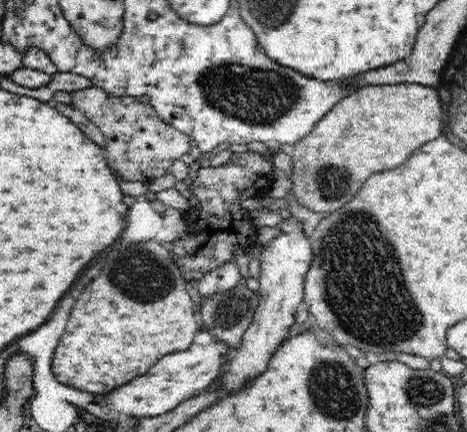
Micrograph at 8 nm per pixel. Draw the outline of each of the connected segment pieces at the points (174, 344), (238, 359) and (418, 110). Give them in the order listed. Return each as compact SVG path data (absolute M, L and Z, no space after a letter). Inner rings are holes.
M158 241L142 242L124 248L116 258L106 262L96 278L76 300L64 334L58 340L52 358L52 372L64 386L74 386L82 392L108 394L114 388L128 384L140 374L146 374L162 356L186 350L199 331L194 302L186 290L181 270L173 264L173 258L165 244Z
M294 216L284 219L276 227L282 230L282 234L268 244L271 249L266 250L260 262L260 302L257 303L256 314L241 335L239 347L230 355L225 365L226 373L215 387L221 389L221 396L242 392L251 381L268 370L272 354L290 338L288 331L296 322L300 302L304 301L304 280L313 261L311 239L305 237L301 223Z
M414 83L364 86L350 92L308 136L289 148L293 160L291 190L296 202L323 215L340 210L376 170L390 170L406 162L418 146L442 134L440 100L437 89Z

